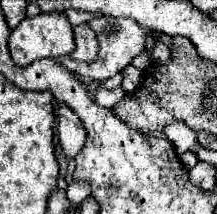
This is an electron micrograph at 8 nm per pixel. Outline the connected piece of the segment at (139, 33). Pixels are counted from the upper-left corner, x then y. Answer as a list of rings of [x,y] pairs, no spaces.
[[[102,16],[102,18],[96,18],[88,24],[94,28],[94,32],[98,36],[98,44],[100,44],[96,64],[76,64],[76,60],[70,60],[70,58],[58,58],[58,64],[62,64],[64,68],[68,68],[70,72],[74,72],[80,78],[90,78],[96,82],[108,80],[110,76],[122,72],[132,62],[132,58],[138,56],[146,48],[146,36],[152,36],[154,42],[158,40],[158,36],[154,32],[146,32],[146,28],[138,28],[138,24],[134,24],[134,20]]]

